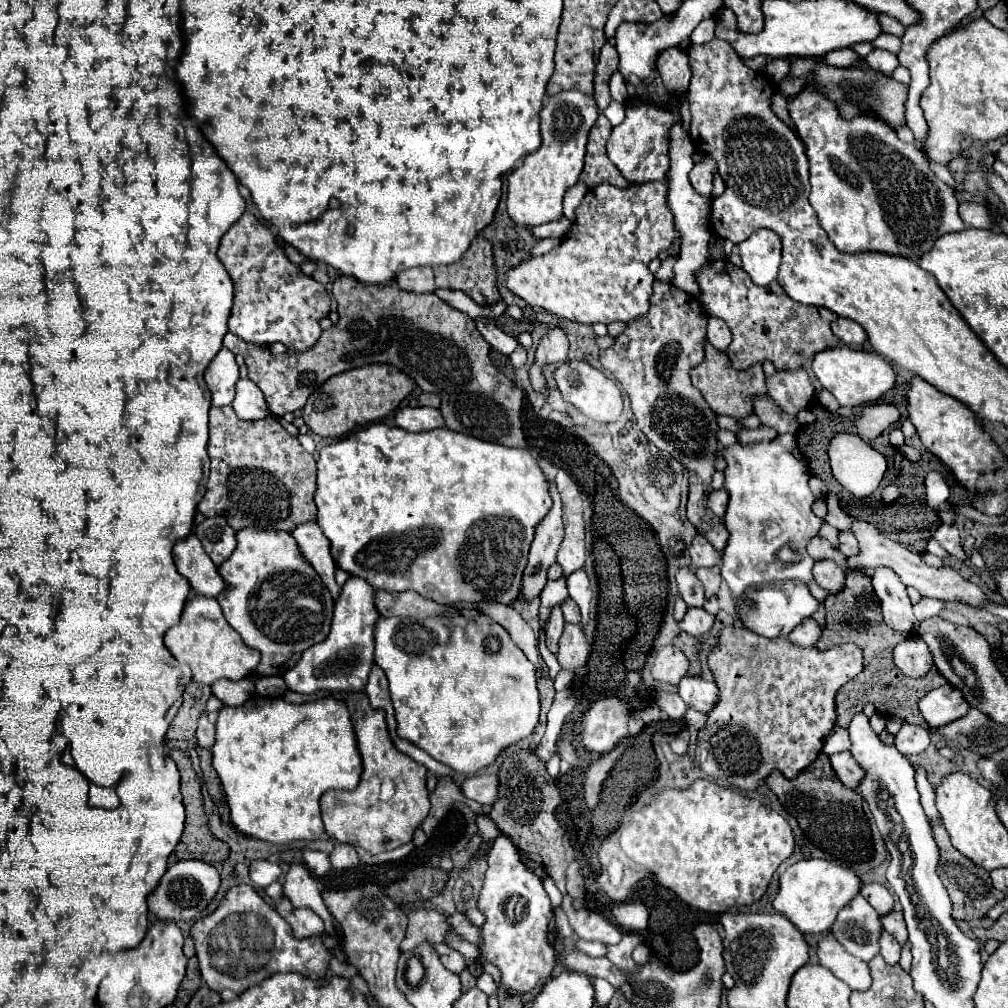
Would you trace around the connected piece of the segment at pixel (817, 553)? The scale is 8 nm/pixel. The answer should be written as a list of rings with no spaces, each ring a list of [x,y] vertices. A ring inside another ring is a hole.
[[[816,535],[810,543],[808,543],[808,553],[818,561],[818,559],[832,559],[832,561],[836,561],[840,567],[844,567],[844,563],[846,563],[846,559],[844,559],[844,555],[838,551],[838,549],[834,549],[824,537],[820,537],[820,535]]]

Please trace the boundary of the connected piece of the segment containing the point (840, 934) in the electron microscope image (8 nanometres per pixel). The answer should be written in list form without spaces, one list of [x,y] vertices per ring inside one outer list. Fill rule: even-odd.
[[[860,893],[838,913],[832,925],[834,937],[862,961],[872,961],[878,955],[880,931],[880,915]]]

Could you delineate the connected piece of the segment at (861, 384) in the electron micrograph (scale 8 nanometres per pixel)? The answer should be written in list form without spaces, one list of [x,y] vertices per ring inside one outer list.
[[[846,345],[826,349],[814,355],[812,359],[812,371],[820,385],[830,391],[842,407],[860,407],[860,405],[870,405],[878,397],[882,397],[886,391],[894,387],[896,375],[890,363],[876,355],[876,353],[866,353],[866,351],[856,351]]]

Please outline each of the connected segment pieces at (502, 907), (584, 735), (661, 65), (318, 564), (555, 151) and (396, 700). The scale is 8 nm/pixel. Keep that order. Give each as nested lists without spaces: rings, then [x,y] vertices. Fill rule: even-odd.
[[[500,833],[488,855],[488,871],[478,897],[478,909],[486,917],[480,929],[480,957],[500,969],[500,983],[518,993],[530,993],[540,981],[552,977],[558,965],[554,949],[554,913],[542,879],[530,873],[512,845],[510,837]]]
[[[608,697],[608,699],[600,699],[596,701],[582,717],[582,723],[574,729],[580,735],[580,743],[594,751],[594,753],[608,753],[610,749],[614,749],[618,745],[618,741],[622,737],[628,735],[628,709],[626,705],[618,699],[618,697]]]
[[[666,49],[656,62],[656,69],[662,77],[664,87],[674,93],[674,95],[682,95],[688,91],[688,83],[690,83],[690,67],[688,67],[688,57],[686,51],[682,49]]]
[[[316,521],[300,523],[292,531],[292,537],[296,539],[300,551],[304,553],[304,557],[308,559],[308,563],[316,569],[316,573],[322,577],[324,585],[328,585],[332,597],[336,599],[338,593],[340,593],[340,587],[334,581],[336,565],[334,565],[334,559],[330,555],[330,541],[324,537],[324,533],[316,525]]]
[[[562,91],[550,99],[540,113],[540,133],[542,145],[538,151],[524,157],[522,165],[514,169],[508,177],[508,215],[510,219],[526,229],[558,221],[562,217],[564,193],[578,183],[584,165],[588,131],[596,121],[596,101],[592,95]]]
[[[478,615],[474,619],[466,619],[466,617],[452,617],[452,619],[438,619],[438,617],[430,617],[424,621],[418,619],[404,619],[404,617],[380,617],[376,623],[376,649],[374,649],[374,659],[376,665],[380,665],[388,677],[390,683],[390,695],[392,695],[392,703],[394,703],[394,711],[396,711],[396,721],[398,721],[398,735],[402,739],[408,739],[410,743],[414,743],[416,747],[424,749],[428,755],[432,755],[436,761],[452,767],[456,773],[464,773],[464,775],[474,775],[484,767],[490,767],[502,751],[514,747],[518,741],[526,739],[538,725],[540,719],[540,693],[536,687],[536,667],[526,659],[524,651],[512,643],[508,631],[498,625],[496,621],[492,621],[486,615]]]

